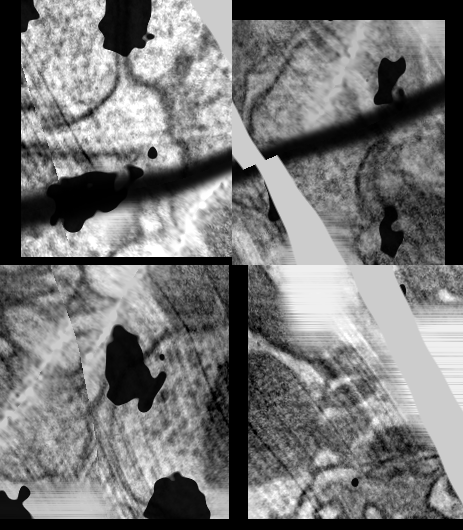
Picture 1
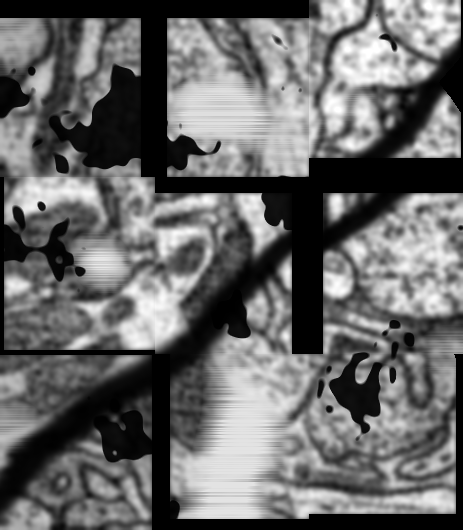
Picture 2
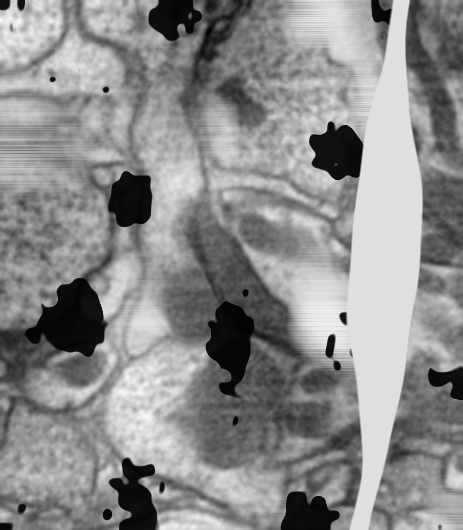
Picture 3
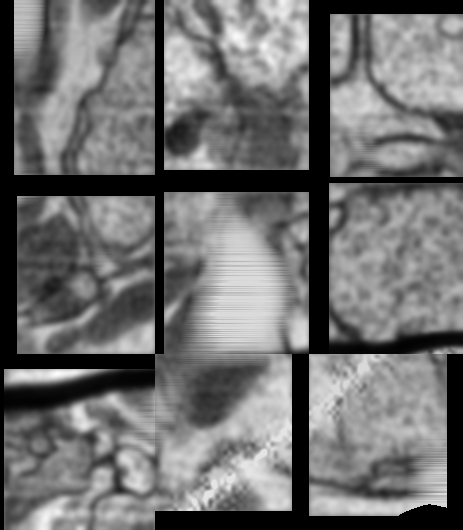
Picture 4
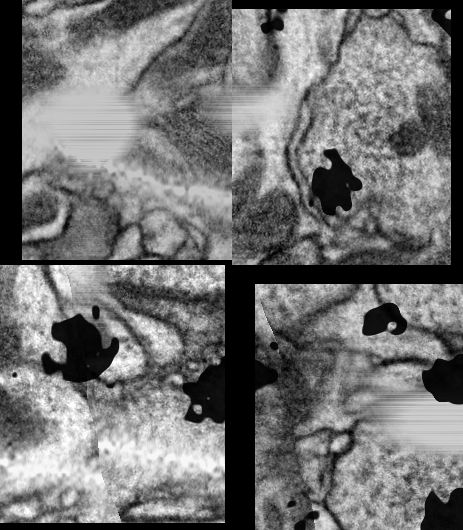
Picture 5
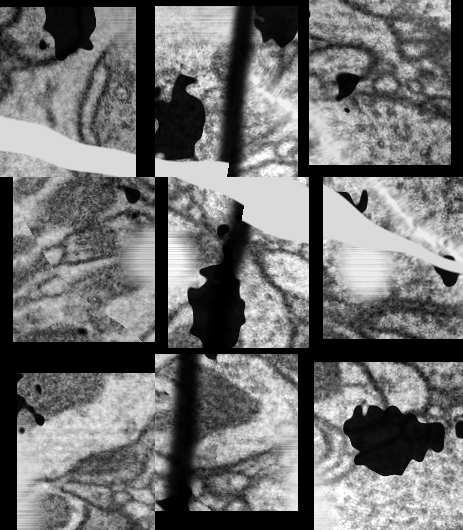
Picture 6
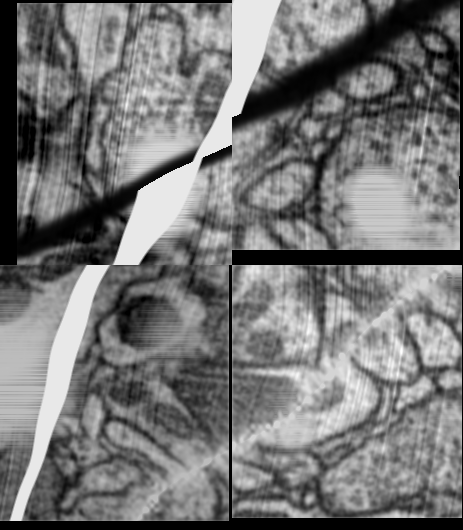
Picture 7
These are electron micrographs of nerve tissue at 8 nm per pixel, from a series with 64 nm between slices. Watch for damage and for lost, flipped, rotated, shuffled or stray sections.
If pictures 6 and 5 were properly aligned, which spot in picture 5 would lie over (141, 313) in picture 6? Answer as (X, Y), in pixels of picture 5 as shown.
(130, 58)

